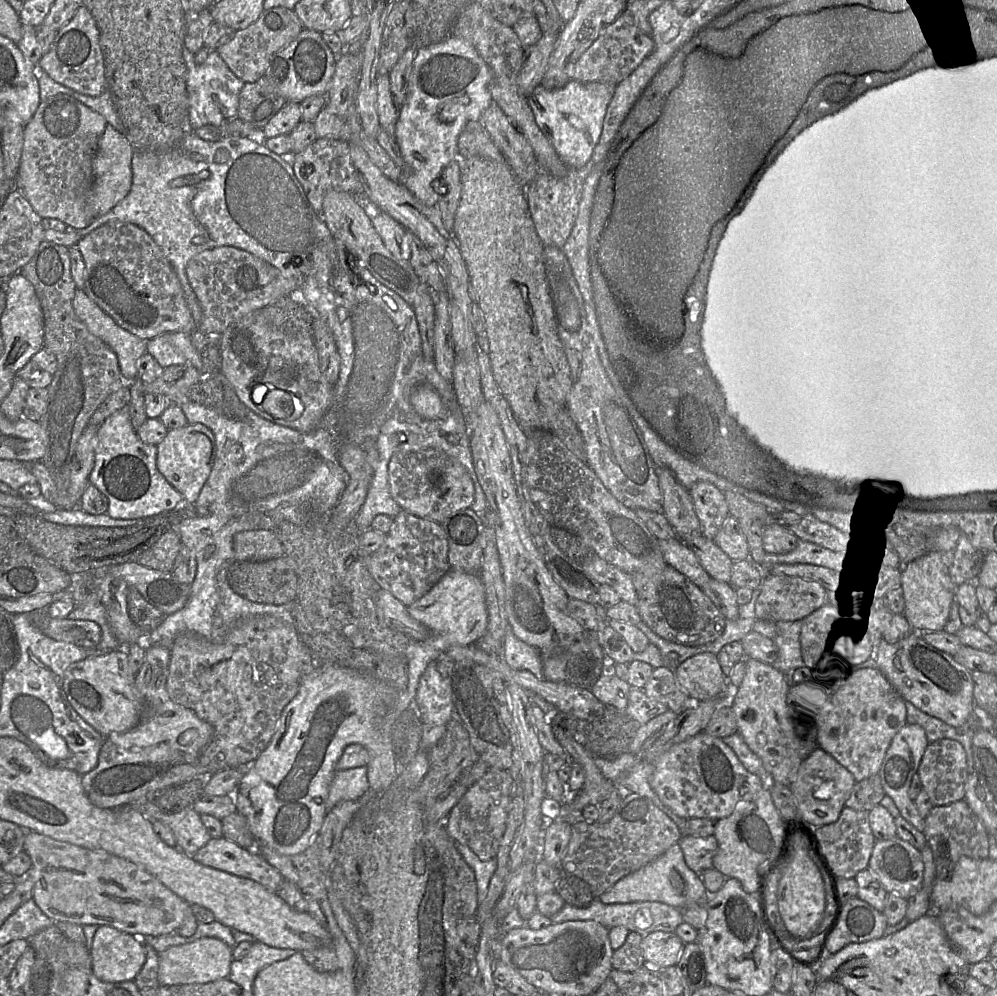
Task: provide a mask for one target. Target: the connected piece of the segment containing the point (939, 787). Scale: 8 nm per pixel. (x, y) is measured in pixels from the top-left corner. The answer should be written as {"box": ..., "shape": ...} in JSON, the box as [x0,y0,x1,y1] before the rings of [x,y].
{"box":[917,738,968,806],"shape":[[[948,738],[929,743],[919,763],[917,774],[922,790],[929,795],[933,806],[944,806],[964,799],[968,766],[963,746],[960,742]]]}

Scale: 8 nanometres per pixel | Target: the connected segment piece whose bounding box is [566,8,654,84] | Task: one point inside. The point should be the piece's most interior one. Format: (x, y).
(620, 48)

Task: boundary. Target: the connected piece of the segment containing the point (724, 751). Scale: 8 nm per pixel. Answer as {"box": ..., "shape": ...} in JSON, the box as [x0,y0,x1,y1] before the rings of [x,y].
{"box":[651,732,769,821],"shape":[[[705,732],[675,744],[655,757],[655,770],[651,778],[653,790],[673,813],[684,819],[707,818],[712,821],[730,816],[739,801],[750,799],[765,785],[769,785],[768,776],[762,779],[759,774],[748,771],[723,739]]]}

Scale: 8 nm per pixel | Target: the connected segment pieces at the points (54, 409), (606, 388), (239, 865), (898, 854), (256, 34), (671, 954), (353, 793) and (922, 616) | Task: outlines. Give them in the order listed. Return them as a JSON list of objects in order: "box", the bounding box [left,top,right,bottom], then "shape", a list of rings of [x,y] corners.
[{"box":[18,240,125,509],"shape":[[[43,240],[27,263],[18,272],[34,287],[44,316],[44,348],[57,359],[57,370],[48,387],[48,405],[39,421],[47,434],[47,448],[42,462],[56,484],[57,509],[80,508],[72,503],[69,487],[72,473],[79,468],[76,447],[90,425],[90,418],[103,401],[125,384],[116,353],[93,335],[73,308],[77,286],[71,274],[69,248]]]},{"box":[543,246,807,516],"shape":[[[543,246],[543,251],[558,334],[570,366],[572,385],[566,401],[567,411],[582,435],[586,464],[611,494],[630,509],[661,511],[663,495],[656,467],[664,467],[687,489],[696,482],[708,482],[723,493],[741,494],[764,506],[769,514],[789,511],[800,516],[806,515],[807,509],[803,507],[746,491],[700,466],[692,465],[660,437],[641,415],[620,381],[606,349],[594,301],[584,299],[562,247]]]},{"box":[189,837,285,893],"shape":[[[212,837],[189,856],[205,866],[249,878],[275,893],[285,879],[260,852],[245,849],[225,837]]]},{"box":[868,837,923,900],"shape":[[[898,837],[875,841],[868,869],[888,894],[896,894],[906,900],[923,887],[921,852]]]},{"box":[216,7,304,83],"shape":[[[286,7],[264,9],[259,18],[248,27],[236,30],[233,38],[216,49],[229,69],[244,83],[257,81],[266,73],[271,57],[304,29],[296,13]]]},{"box":[641,932,684,969],"shape":[[[652,932],[642,938],[641,948],[645,962],[661,969],[678,965],[684,942],[676,933]]]},{"box":[327,766,368,810],"shape":[[[368,766],[337,770],[327,800],[328,810],[341,802],[360,799],[368,787]]]},{"box":[901,551,956,633],"shape":[[[928,551],[909,563],[901,571],[901,589],[905,601],[903,615],[912,631],[917,633],[943,631],[955,599],[956,588],[945,563],[937,552]]]}]

